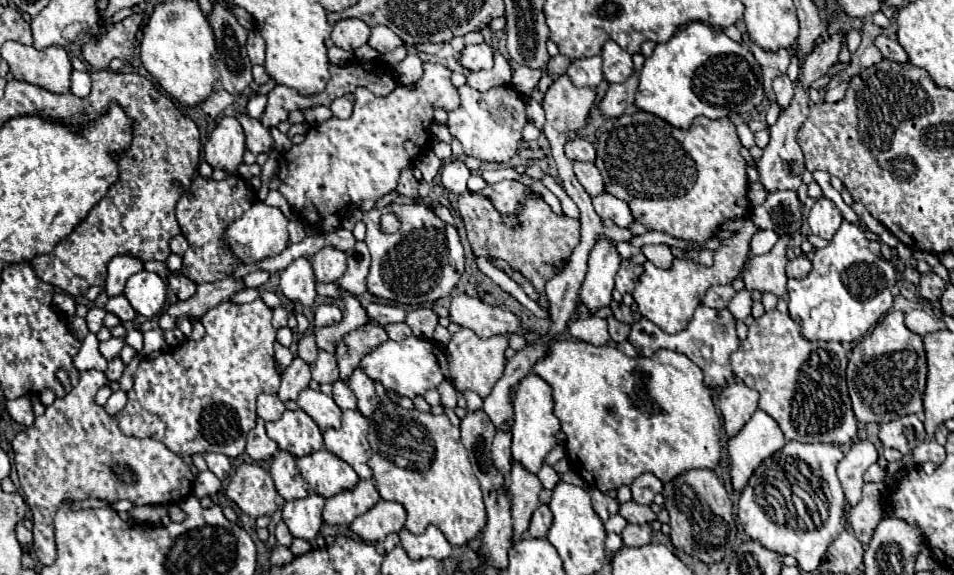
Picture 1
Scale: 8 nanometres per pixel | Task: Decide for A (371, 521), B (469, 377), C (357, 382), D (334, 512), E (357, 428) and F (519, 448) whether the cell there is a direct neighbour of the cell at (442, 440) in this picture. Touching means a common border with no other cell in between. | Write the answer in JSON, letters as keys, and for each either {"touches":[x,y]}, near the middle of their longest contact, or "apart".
{"A":{"touches":[400,504]},"B":"apart","C":{"touches":[375,410]},"D":{"touches":[376,488]},"E":{"touches":[370,450]},"F":"apart"}

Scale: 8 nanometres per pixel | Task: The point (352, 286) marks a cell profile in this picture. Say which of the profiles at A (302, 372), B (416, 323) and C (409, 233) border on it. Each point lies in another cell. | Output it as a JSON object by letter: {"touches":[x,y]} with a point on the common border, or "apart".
{"A":"apart","B":"apart","C":{"touches":[369,264]}}

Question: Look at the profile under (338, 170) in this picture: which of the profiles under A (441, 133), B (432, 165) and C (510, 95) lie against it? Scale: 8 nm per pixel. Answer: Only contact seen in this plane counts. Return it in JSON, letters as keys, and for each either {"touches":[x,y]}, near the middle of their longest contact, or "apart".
{"A":{"touches":[429,131]},"B":{"touches":[418,156]},"C":{"touches":[459,101]}}

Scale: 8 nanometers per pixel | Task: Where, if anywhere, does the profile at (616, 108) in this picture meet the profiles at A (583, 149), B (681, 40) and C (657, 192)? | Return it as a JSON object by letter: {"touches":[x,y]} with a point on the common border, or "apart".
{"A":"apart","B":{"touches":[635,89]},"C":{"touches":[619,116]}}

